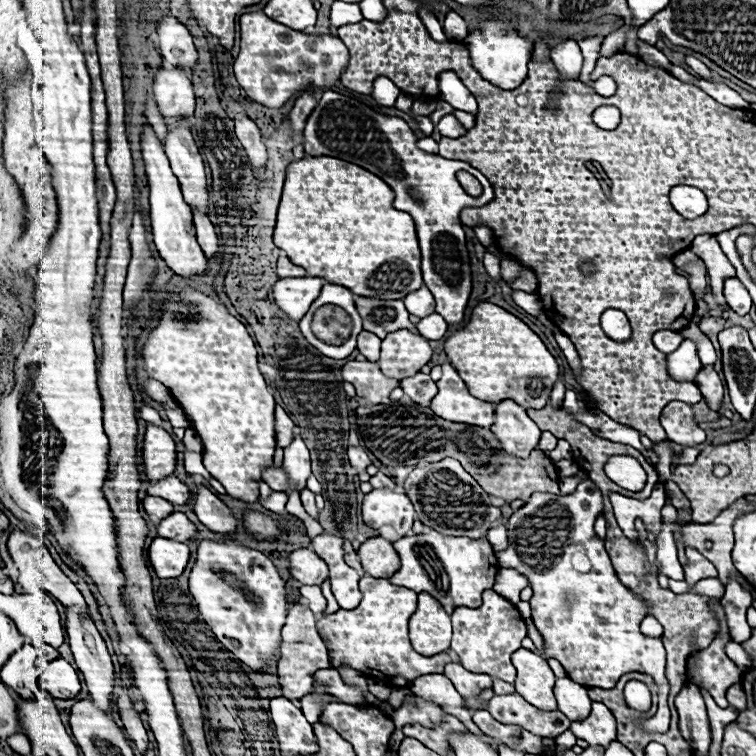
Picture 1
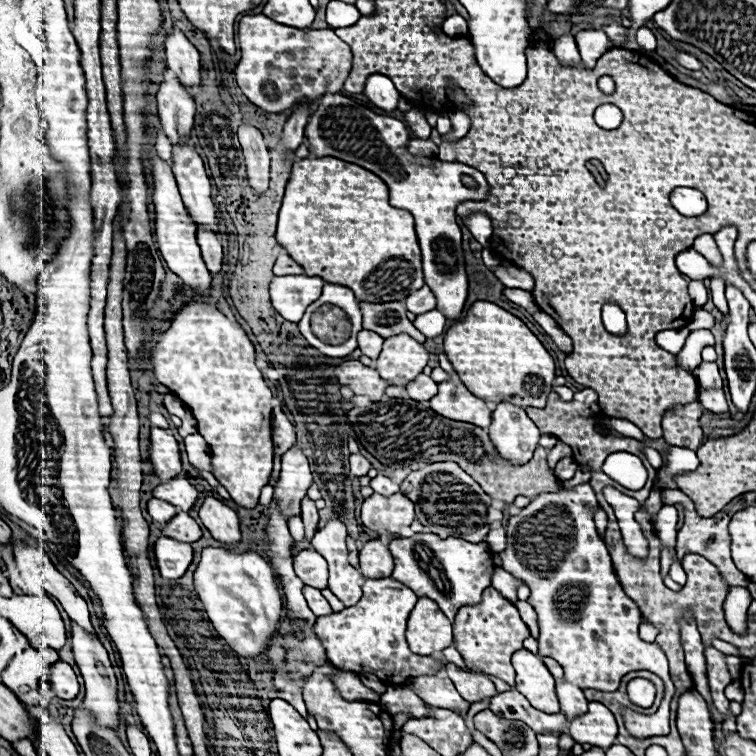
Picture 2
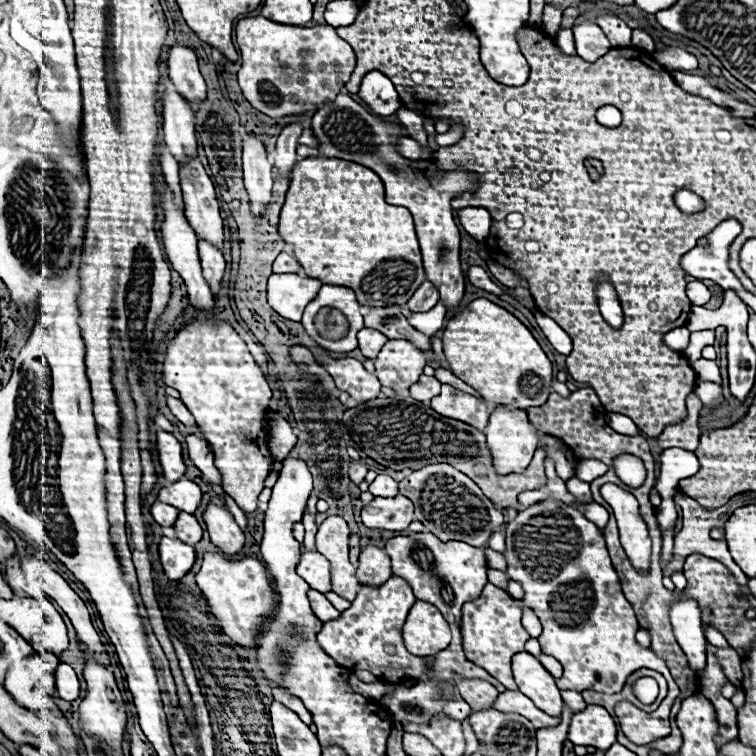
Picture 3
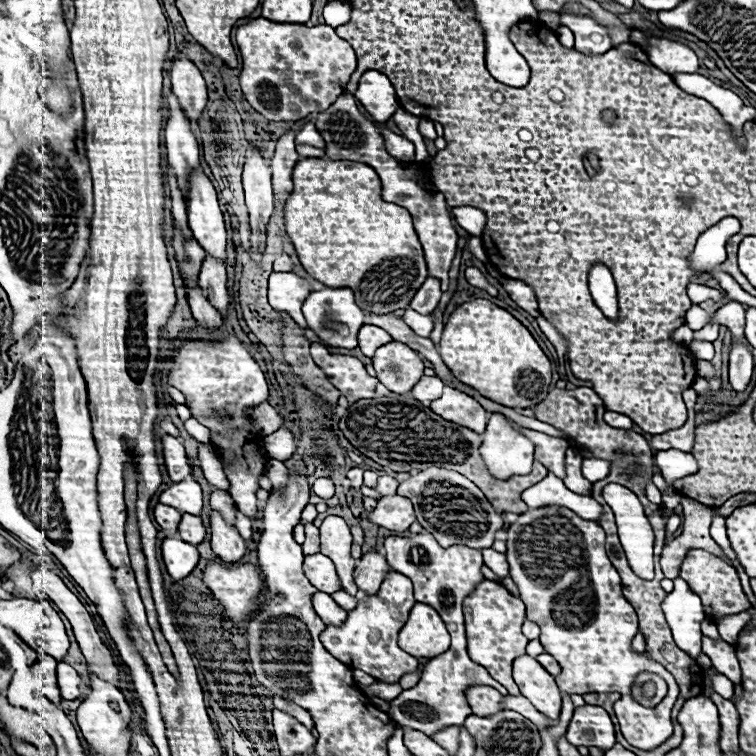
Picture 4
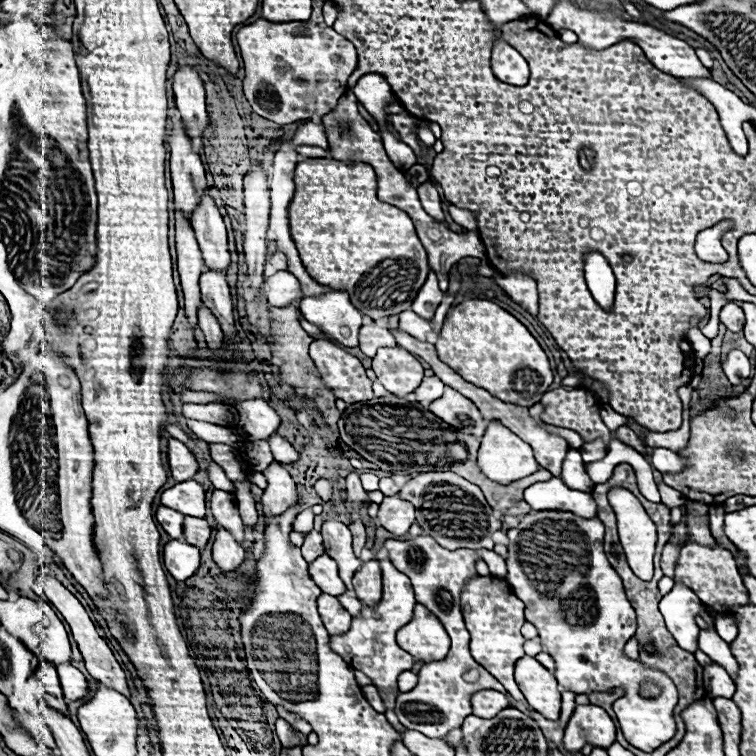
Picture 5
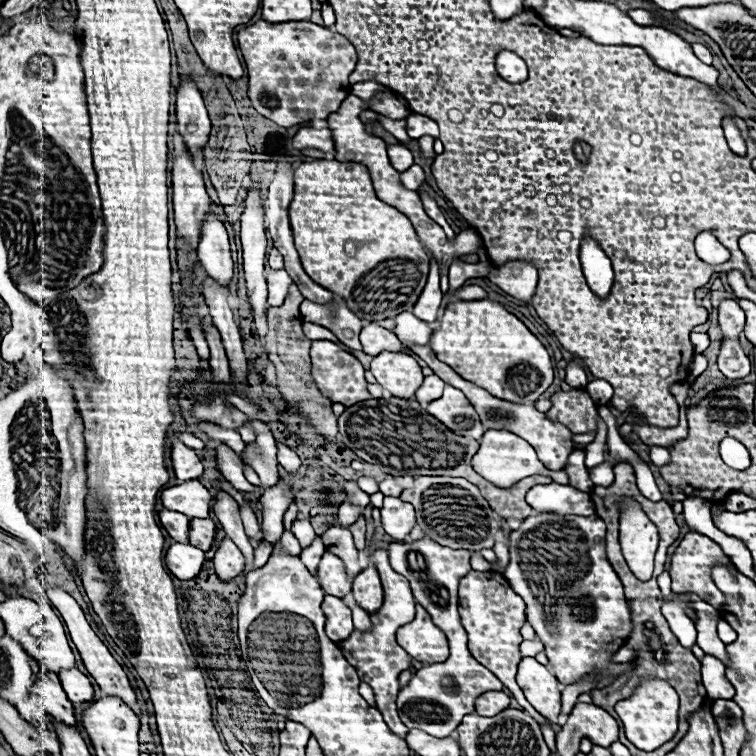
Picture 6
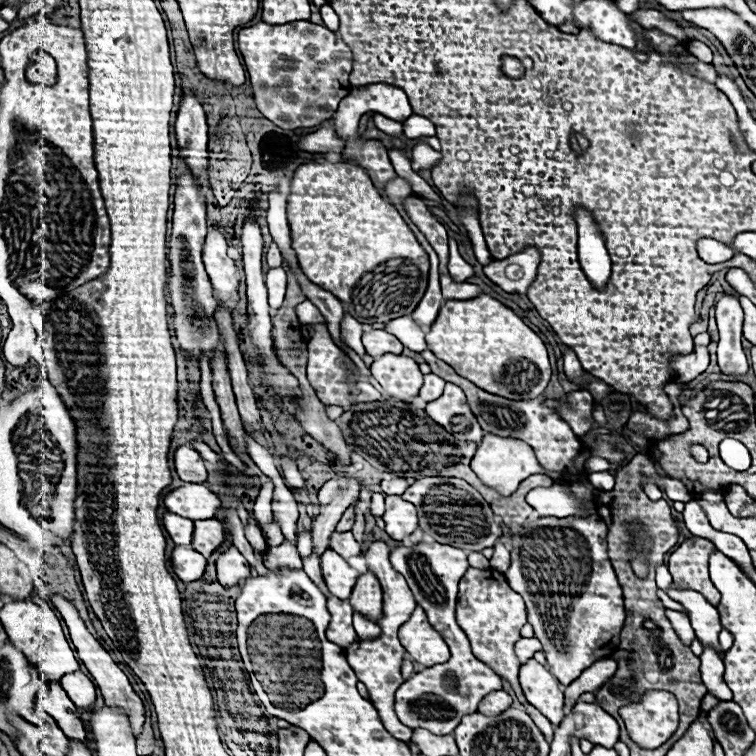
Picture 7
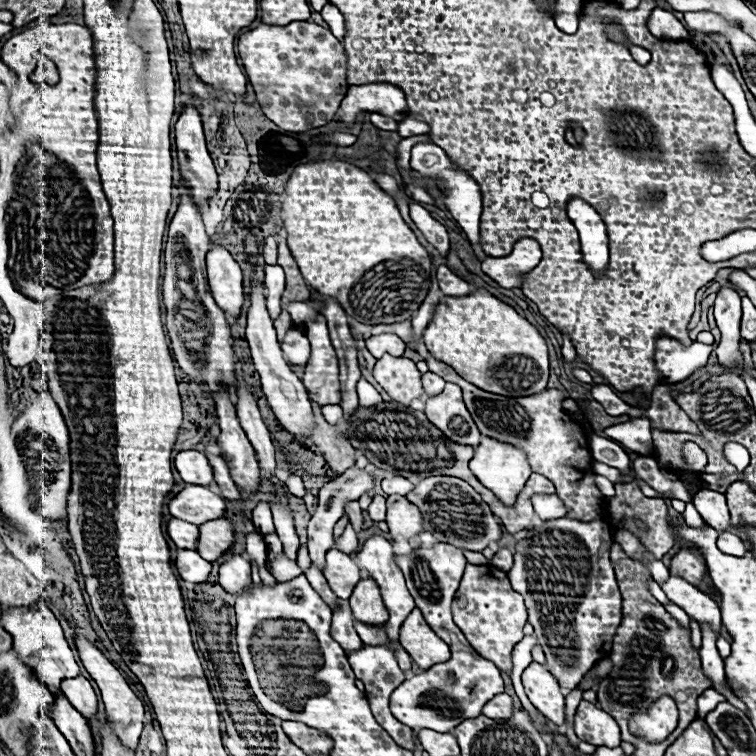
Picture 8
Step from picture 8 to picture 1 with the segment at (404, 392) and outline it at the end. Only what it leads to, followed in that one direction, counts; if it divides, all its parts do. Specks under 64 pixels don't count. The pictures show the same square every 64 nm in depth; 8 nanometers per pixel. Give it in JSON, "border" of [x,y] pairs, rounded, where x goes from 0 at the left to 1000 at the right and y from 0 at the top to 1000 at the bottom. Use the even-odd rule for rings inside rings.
{"border":[[[537,434],[516,439],[505,450],[505,468],[503,468],[503,487],[511,497],[548,497],[556,492],[561,481],[569,479],[571,460],[566,450],[556,442],[548,442]]]}

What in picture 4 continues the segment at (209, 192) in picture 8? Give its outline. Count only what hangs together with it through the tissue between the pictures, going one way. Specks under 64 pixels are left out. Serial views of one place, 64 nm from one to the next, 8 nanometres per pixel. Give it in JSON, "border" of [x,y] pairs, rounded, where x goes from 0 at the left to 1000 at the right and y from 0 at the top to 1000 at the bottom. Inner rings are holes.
{"border":[[[233,71],[228,77],[228,93],[225,93],[225,106],[228,106],[228,119],[235,127],[235,135],[241,138],[241,146],[246,153],[251,153],[254,164],[259,167],[267,143],[272,140],[272,108],[259,90],[259,85],[243,74]]]}

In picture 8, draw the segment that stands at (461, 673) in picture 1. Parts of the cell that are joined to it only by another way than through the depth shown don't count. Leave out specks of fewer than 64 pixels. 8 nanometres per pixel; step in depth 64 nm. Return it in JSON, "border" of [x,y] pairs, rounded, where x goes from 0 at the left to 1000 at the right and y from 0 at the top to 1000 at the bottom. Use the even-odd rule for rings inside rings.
{"border":[[[656,918],[651,926],[646,926],[640,934],[638,934],[638,944],[646,947],[646,950],[653,950],[653,952],[667,952],[669,947],[675,947],[677,942],[677,923],[672,918]]]}

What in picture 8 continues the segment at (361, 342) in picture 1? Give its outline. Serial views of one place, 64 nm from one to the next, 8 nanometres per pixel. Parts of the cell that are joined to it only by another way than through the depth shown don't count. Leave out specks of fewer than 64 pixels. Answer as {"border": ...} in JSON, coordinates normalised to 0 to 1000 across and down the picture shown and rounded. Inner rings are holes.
{"border":[[[497,442],[484,447],[484,460],[487,466],[500,474],[505,468],[519,468],[519,471],[532,471],[537,455],[524,444],[524,442]]]}

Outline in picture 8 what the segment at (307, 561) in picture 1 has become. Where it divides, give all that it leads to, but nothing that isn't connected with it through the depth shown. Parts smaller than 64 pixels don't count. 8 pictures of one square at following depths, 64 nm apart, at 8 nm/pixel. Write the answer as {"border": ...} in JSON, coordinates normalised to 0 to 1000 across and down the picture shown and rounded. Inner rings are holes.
{"border":[[[439,725],[439,728],[431,730],[429,762],[431,762],[439,783],[447,791],[460,794],[463,783],[468,780],[468,772],[474,772],[474,767],[476,767],[476,754],[463,741],[463,735]]]}

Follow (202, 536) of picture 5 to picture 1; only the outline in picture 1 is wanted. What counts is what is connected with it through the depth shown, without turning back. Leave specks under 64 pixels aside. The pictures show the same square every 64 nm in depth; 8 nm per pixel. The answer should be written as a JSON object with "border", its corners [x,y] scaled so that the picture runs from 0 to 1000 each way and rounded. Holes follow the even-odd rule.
{"border":[[[228,677],[225,683],[214,685],[206,696],[209,709],[220,709],[225,714],[241,714],[249,717],[259,706],[259,696],[246,685],[241,677]]]}

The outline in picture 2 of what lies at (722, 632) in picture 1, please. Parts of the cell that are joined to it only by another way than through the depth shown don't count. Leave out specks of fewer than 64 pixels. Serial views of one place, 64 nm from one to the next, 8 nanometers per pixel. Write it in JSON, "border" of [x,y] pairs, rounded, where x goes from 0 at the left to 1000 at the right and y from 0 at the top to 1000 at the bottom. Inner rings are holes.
{"border":[[[937,854],[931,860],[931,868],[934,868],[934,897],[939,905],[944,934],[952,942],[963,942],[966,926],[958,921],[958,910],[963,905],[968,905],[968,894],[960,881],[960,868],[955,862],[950,862],[944,854]]]}

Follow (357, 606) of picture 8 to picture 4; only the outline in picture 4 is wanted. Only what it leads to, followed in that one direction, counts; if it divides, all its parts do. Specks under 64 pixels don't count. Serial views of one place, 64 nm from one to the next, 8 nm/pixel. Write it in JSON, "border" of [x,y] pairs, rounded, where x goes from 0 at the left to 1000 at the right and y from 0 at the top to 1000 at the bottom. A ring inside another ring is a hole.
{"border":[[[489,728],[476,738],[476,746],[468,754],[468,765],[471,765],[471,772],[476,780],[495,786],[495,783],[500,783],[503,772],[508,770],[511,757],[513,757],[511,738],[503,730]]]}

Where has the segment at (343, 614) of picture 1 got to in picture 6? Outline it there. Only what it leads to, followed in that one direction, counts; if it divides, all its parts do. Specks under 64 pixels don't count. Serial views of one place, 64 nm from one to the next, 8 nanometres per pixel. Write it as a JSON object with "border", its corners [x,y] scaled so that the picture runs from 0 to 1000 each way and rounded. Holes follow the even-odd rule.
{"border":[[[497,728],[495,730],[495,738],[492,738],[495,749],[500,751],[503,757],[503,765],[505,765],[505,775],[508,775],[508,799],[503,802],[500,810],[489,812],[489,833],[487,836],[479,836],[476,844],[474,844],[474,833],[468,833],[458,847],[450,847],[447,849],[447,857],[452,860],[455,870],[474,886],[476,897],[492,907],[495,918],[497,918],[497,931],[500,931],[500,939],[505,942],[511,958],[516,960],[519,968],[524,968],[526,974],[534,974],[537,976],[537,968],[540,963],[529,955],[526,950],[526,942],[524,942],[524,921],[526,921],[526,892],[537,884],[542,884],[542,876],[545,870],[524,852],[524,833],[532,828],[532,825],[540,825],[542,820],[548,820],[548,788],[545,788],[545,780],[542,780],[542,772],[540,767],[521,757],[516,743],[513,743],[513,730],[511,728]]]}

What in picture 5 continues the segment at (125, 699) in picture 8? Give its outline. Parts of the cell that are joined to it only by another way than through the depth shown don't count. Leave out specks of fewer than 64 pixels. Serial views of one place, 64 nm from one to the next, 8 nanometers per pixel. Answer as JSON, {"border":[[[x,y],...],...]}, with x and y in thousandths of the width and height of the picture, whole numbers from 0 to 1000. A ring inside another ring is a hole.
{"border":[[[53,759],[53,762],[48,765],[48,772],[61,783],[63,794],[74,802],[77,810],[82,810],[82,815],[85,815],[87,823],[93,825],[95,841],[98,841],[98,847],[101,847],[101,852],[103,852],[103,857],[106,857],[106,862],[108,862],[108,868],[111,868],[114,884],[116,884],[116,889],[122,892],[122,897],[127,897],[130,902],[140,905],[143,910],[151,910],[151,913],[156,913],[156,915],[164,915],[164,921],[172,921],[169,907],[167,907],[167,897],[164,897],[164,886],[161,886],[159,878],[153,876],[153,870],[151,870],[148,860],[143,857],[143,852],[130,841],[130,836],[127,836],[127,831],[124,831],[119,815],[114,812],[111,802],[101,794],[101,788],[98,788],[95,783],[90,783],[71,762],[63,762],[63,759]]]}

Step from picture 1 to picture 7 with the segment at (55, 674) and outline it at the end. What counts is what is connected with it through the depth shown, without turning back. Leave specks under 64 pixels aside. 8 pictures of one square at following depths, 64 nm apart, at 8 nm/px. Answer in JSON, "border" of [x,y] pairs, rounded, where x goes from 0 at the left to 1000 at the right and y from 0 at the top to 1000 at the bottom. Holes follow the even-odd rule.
{"border":[[[103,886],[103,889],[82,894],[79,905],[87,913],[87,918],[93,921],[93,926],[101,931],[101,937],[114,937],[114,939],[122,937],[122,931],[127,926],[127,915],[124,915],[124,905],[116,899],[116,894],[111,894]]]}

